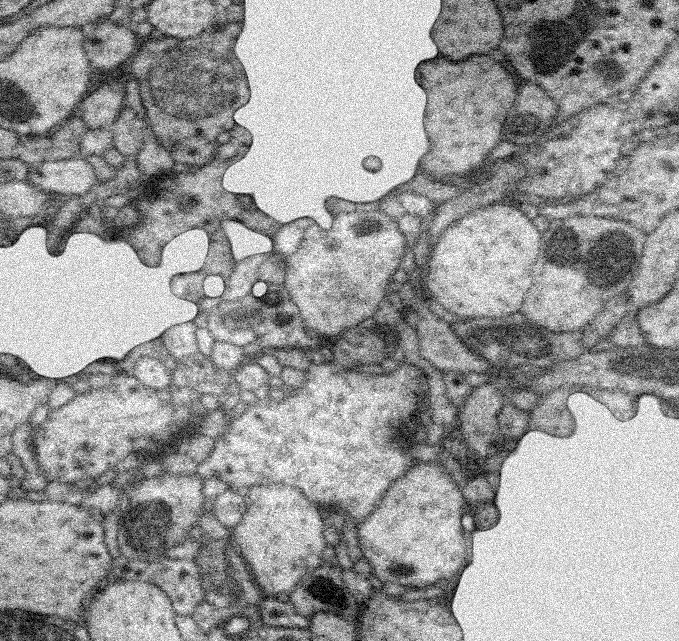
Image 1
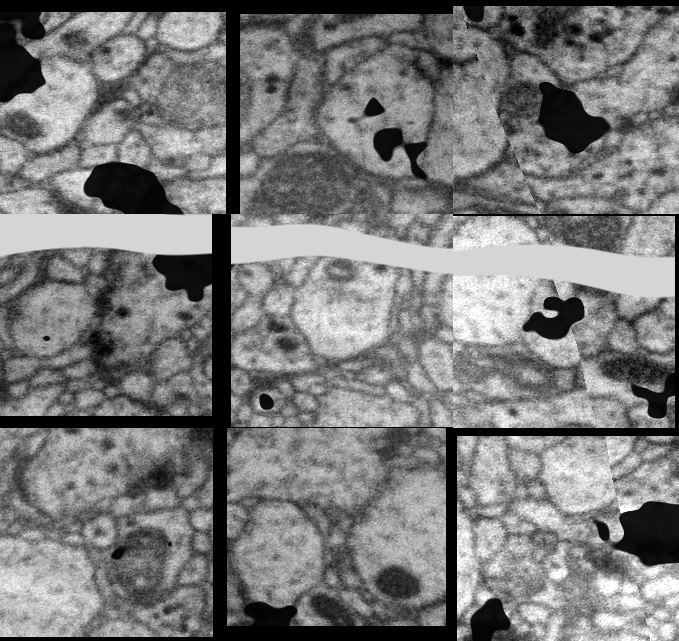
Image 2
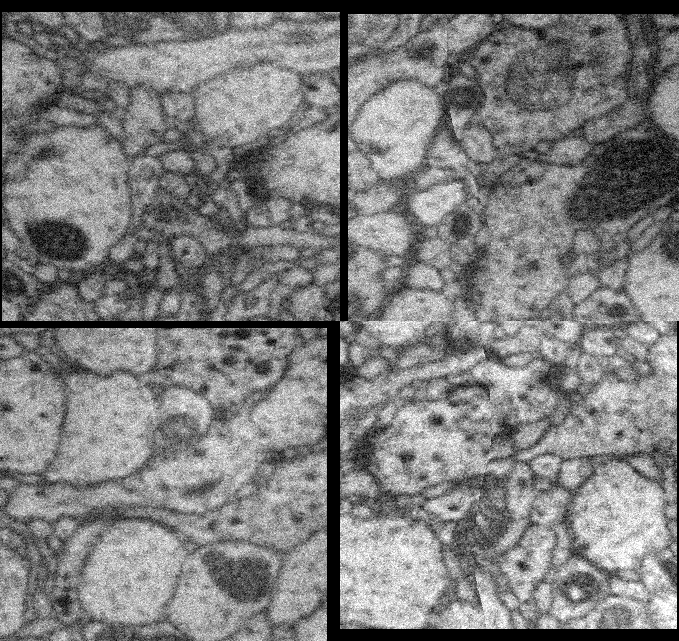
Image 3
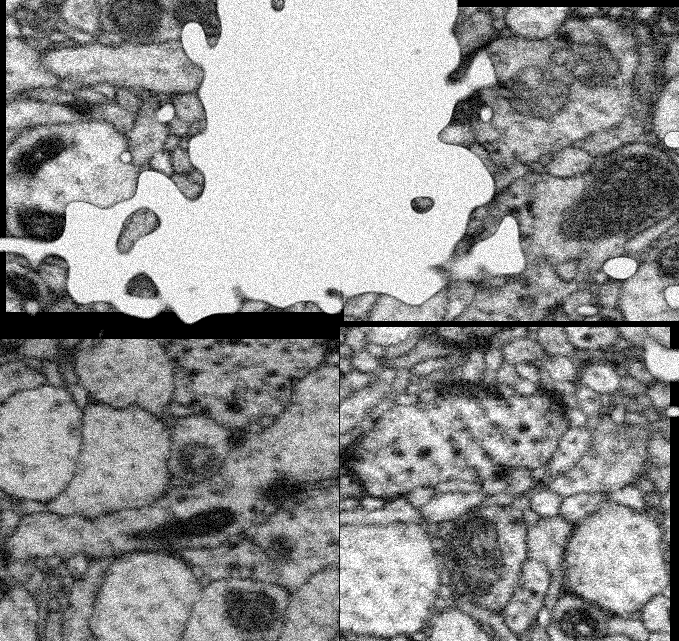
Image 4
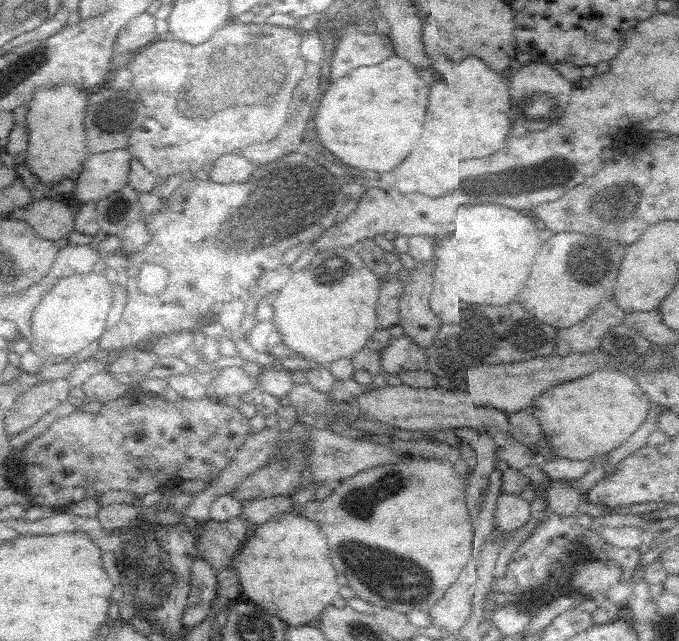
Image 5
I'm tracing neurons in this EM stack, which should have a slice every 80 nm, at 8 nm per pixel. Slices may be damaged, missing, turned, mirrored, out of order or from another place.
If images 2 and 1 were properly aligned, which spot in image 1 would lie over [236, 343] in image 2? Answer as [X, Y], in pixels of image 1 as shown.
[227, 315]

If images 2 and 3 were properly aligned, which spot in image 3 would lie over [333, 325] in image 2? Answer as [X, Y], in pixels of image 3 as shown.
[670, 296]

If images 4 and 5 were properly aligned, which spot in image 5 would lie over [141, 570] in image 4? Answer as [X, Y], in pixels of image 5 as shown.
[480, 219]

